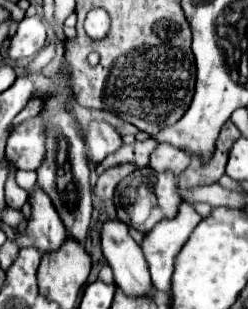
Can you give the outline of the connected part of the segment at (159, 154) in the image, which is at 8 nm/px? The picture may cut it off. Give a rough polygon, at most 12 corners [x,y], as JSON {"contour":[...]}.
{"contour":[[159,143],[151,153],[153,171],[179,175],[191,155],[171,143]]}

